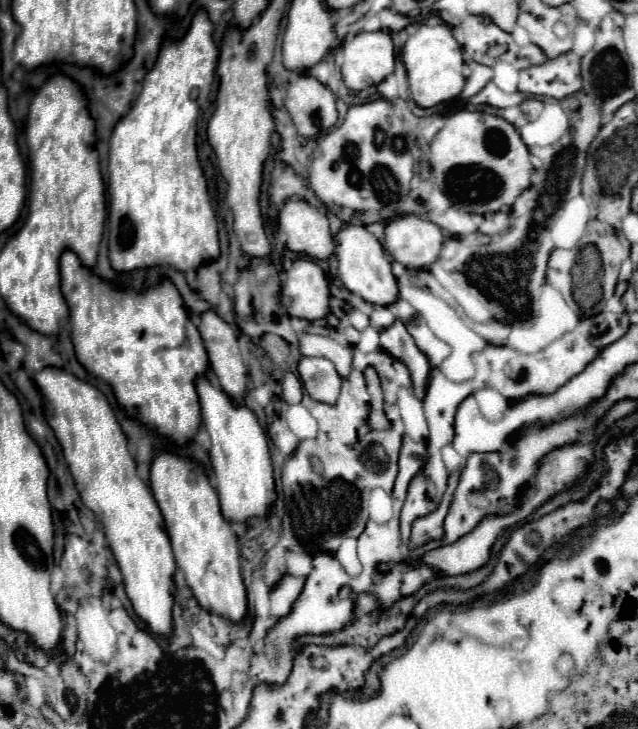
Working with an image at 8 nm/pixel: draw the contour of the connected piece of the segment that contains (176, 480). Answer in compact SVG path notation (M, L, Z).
M159 452L151 462L151 490L153 496L161 508L161 514L165 518L165 528L173 546L175 562L185 574L187 586L193 590L193 596L201 604L201 608L215 612L231 622L239 622L247 612L247 596L245 596L245 584L241 578L241 564L239 564L239 544L237 534L231 530L229 520L223 518L219 508L217 492L211 488L205 470L199 462L191 462L187 458L181 458L171 452Z

